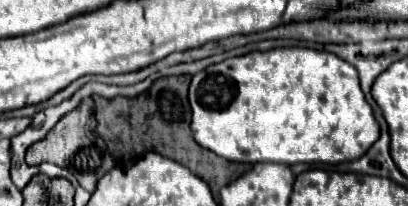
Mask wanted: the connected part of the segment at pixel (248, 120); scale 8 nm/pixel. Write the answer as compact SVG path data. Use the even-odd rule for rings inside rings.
M274 48L212 64L192 76L190 106L194 140L232 162L352 162L362 158L380 136L380 126L360 90L356 68L336 54L310 48Z

